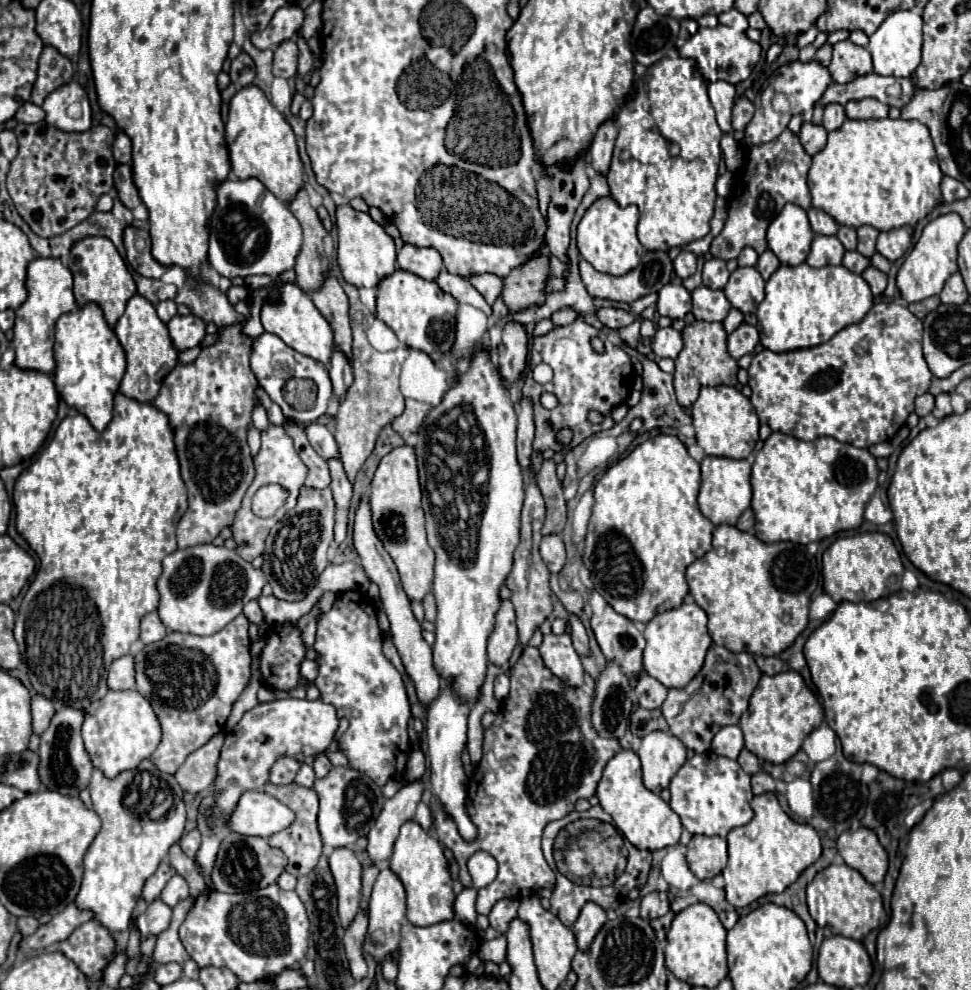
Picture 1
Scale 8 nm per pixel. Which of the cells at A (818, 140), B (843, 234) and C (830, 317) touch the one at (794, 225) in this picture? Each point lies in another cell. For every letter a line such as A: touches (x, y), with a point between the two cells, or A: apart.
A: apart
B: apart
C: touches (792, 266)

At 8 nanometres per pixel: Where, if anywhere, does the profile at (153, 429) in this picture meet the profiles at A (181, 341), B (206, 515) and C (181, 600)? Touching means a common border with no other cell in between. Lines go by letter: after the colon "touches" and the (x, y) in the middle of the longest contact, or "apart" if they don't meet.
A: apart
B: touches (179, 469)
C: touches (159, 577)

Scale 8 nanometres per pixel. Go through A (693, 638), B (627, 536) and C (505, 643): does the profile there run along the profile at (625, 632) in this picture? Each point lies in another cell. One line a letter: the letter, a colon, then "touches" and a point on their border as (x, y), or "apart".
A: touches (643, 649)
B: touches (623, 615)
C: apart

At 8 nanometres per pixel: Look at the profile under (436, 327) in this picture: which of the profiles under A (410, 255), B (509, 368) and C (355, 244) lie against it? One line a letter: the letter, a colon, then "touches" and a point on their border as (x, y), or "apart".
A: touches (416, 274)
B: apart
C: touches (384, 276)

